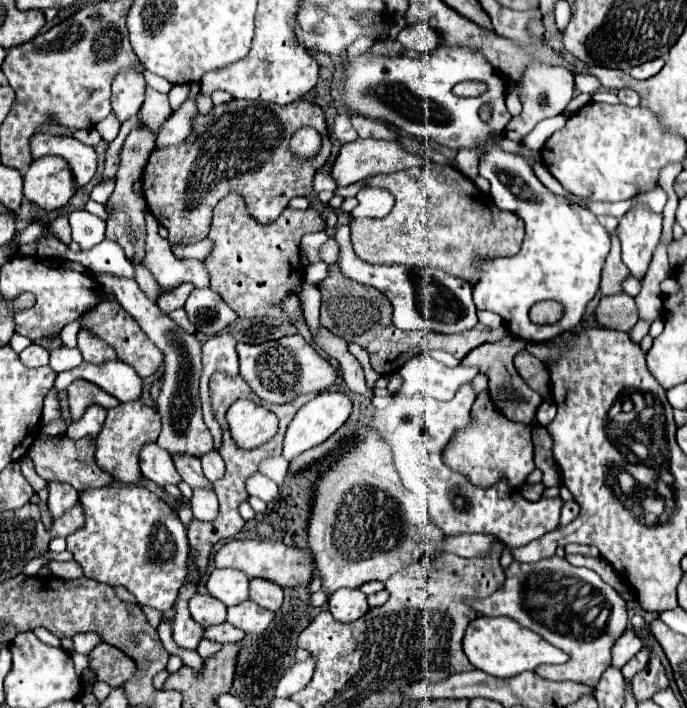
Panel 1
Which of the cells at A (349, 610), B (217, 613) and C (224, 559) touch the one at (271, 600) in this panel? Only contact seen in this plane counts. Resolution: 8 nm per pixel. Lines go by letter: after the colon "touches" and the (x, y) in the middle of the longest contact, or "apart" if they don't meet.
A: apart
B: apart
C: touches (268, 579)

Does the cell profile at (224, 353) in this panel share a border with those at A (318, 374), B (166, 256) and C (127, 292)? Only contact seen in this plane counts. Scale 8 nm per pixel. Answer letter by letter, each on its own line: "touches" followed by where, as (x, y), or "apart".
A: touches (238, 357)
B: apart
C: touches (200, 400)

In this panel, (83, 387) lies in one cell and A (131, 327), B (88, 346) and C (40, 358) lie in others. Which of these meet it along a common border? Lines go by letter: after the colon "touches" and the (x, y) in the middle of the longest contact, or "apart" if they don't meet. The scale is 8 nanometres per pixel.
A: apart
B: apart
C: apart

